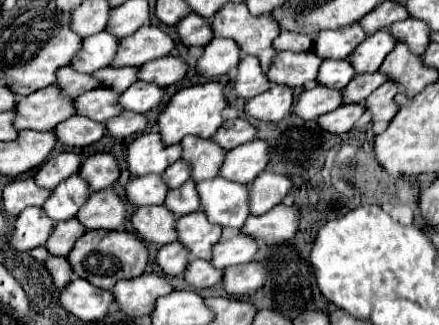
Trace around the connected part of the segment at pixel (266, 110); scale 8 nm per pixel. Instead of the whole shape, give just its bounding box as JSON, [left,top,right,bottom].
[244,85,294,121]

